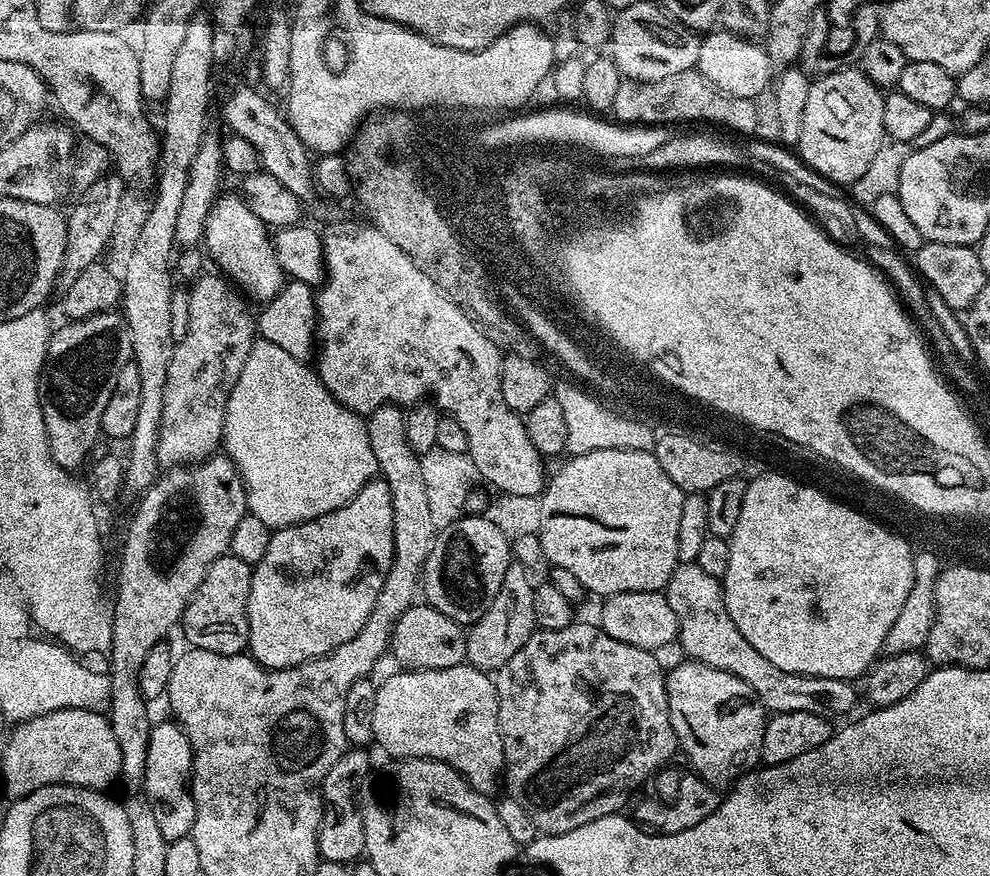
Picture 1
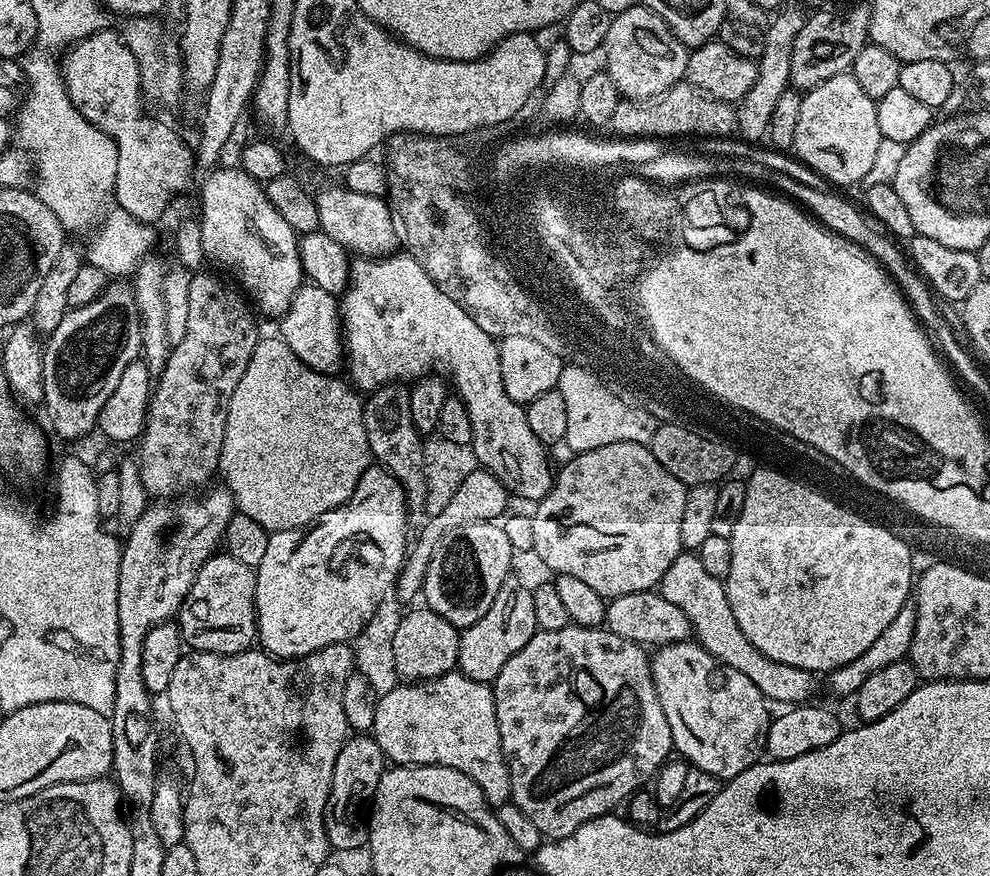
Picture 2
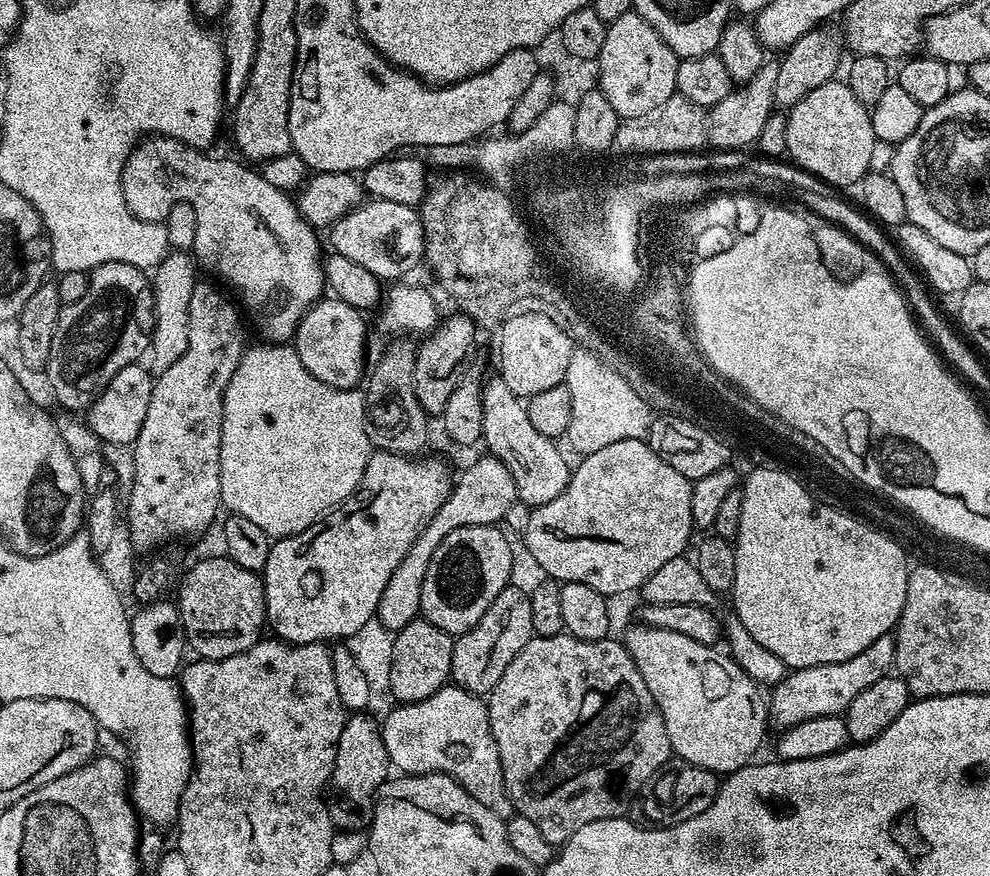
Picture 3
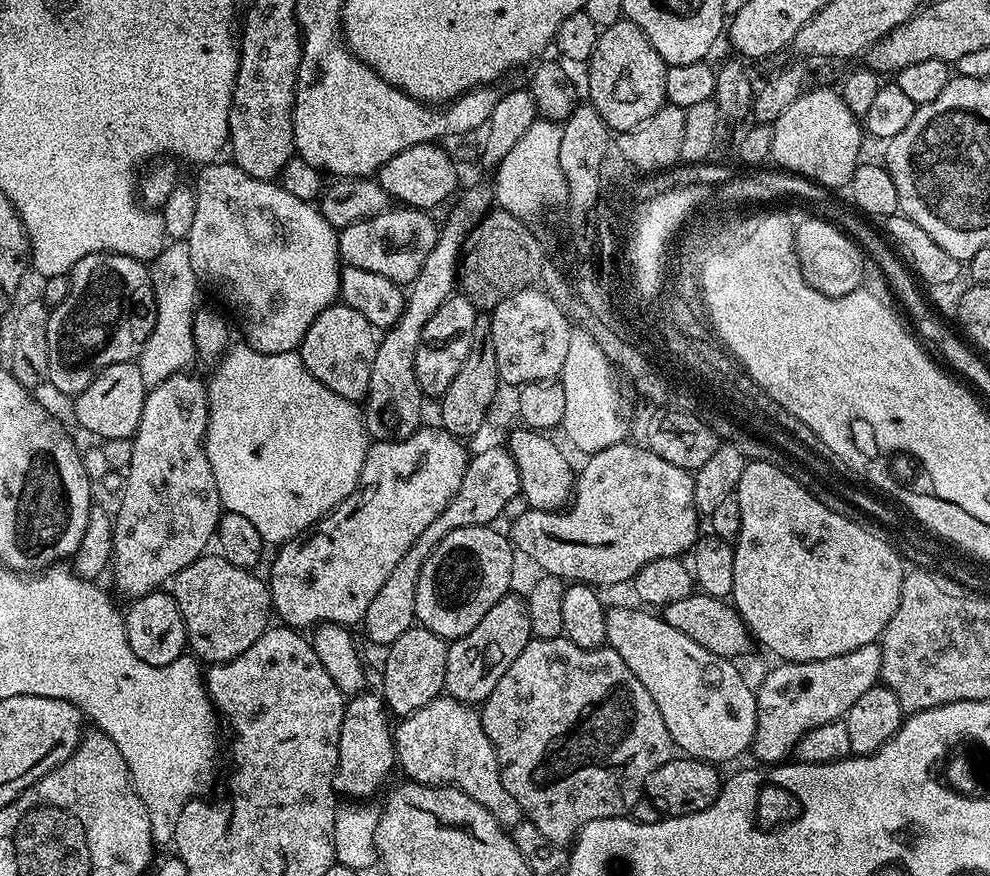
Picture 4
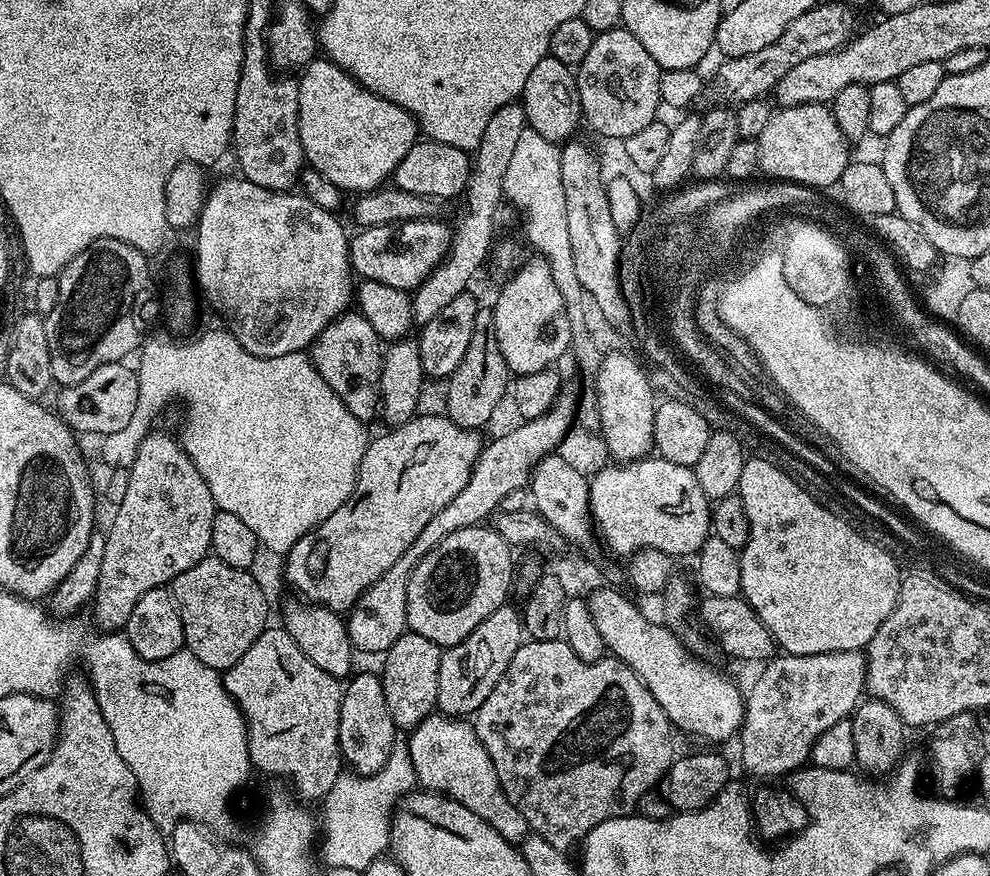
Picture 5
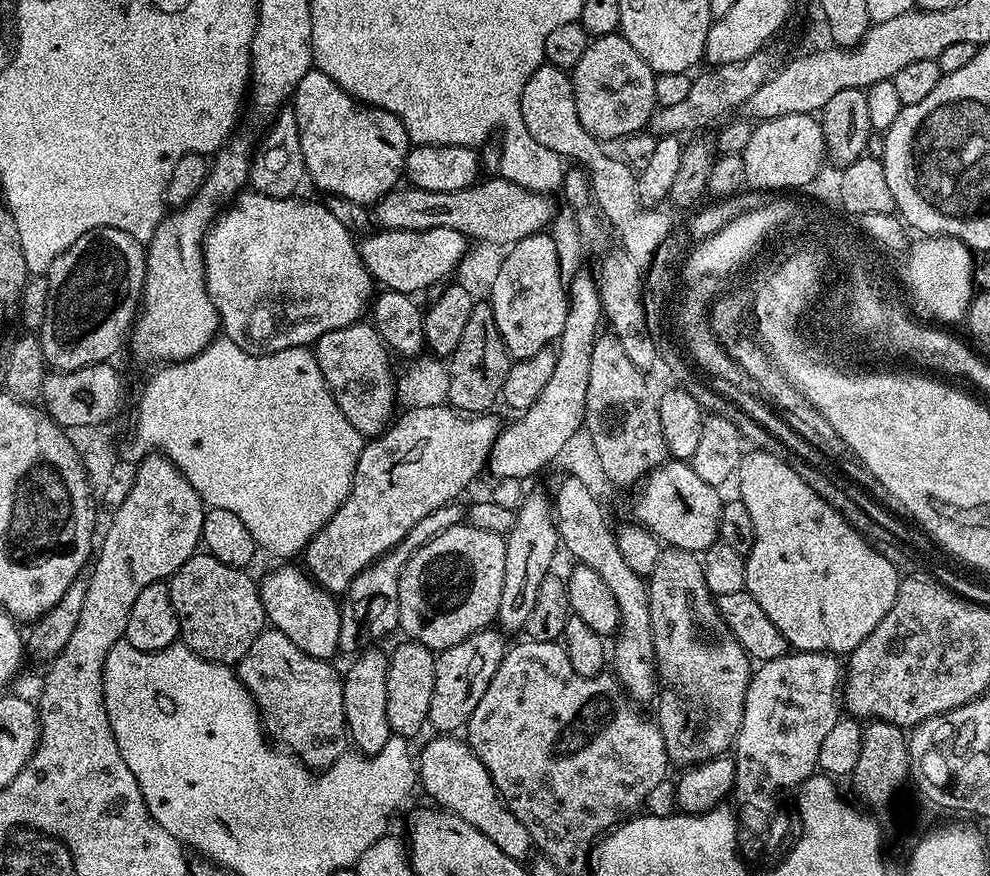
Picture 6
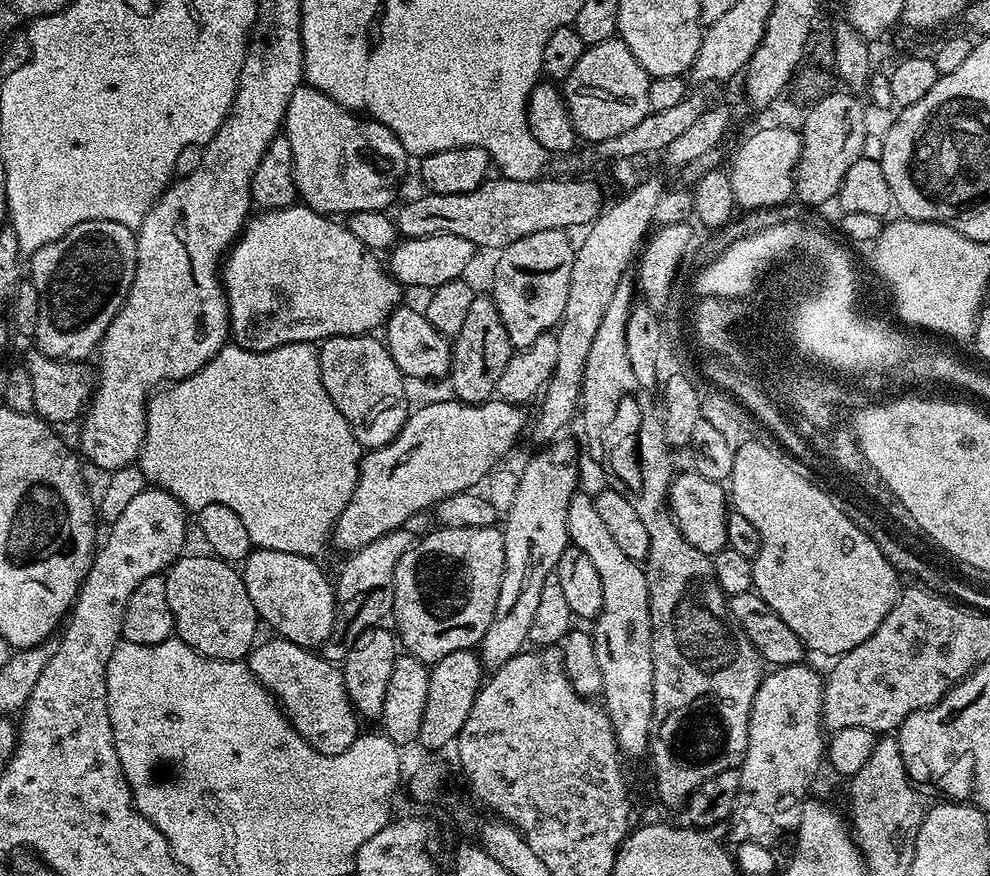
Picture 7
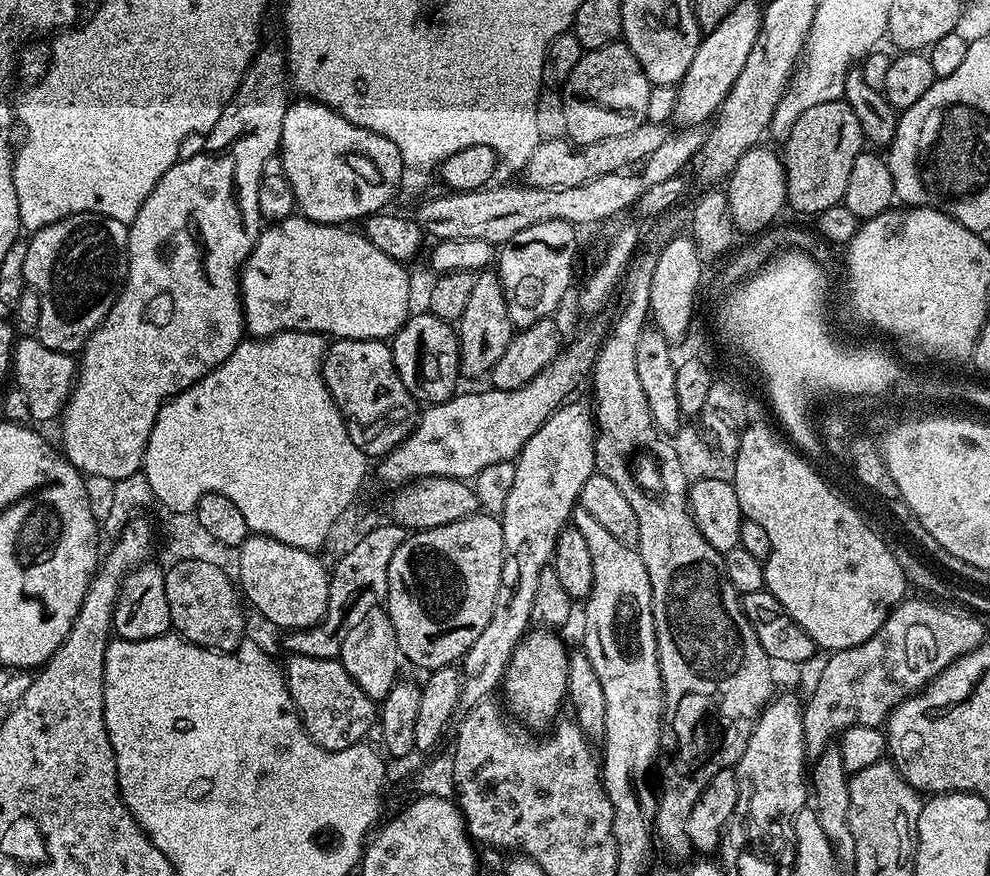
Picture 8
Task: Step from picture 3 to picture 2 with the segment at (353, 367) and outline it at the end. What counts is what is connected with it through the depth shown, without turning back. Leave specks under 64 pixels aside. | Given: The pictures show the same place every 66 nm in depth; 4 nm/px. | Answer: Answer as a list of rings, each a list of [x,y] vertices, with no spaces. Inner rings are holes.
[[[311,282],[301,283],[300,289],[292,295],[288,309],[284,315],[279,317],[280,332],[279,339],[286,342],[286,346],[290,346],[290,350],[294,350],[294,354],[298,354],[298,358],[306,365],[314,369],[315,372],[325,374],[335,373],[336,367],[341,367],[342,357],[344,356],[344,341],[342,339],[342,325],[340,323],[340,305],[337,297],[331,292],[322,290]]]

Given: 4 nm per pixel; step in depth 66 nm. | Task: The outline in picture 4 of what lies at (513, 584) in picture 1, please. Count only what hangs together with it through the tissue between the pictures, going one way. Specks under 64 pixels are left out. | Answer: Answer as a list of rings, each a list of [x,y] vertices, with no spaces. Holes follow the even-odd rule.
[[[513,594],[498,598],[498,602],[494,602],[494,606],[490,606],[490,610],[486,610],[482,622],[478,622],[478,626],[474,626],[474,630],[470,630],[470,634],[449,643],[446,654],[444,692],[453,700],[463,704],[483,705],[484,699],[491,694],[494,686],[498,686],[498,678],[502,678],[502,674],[506,674],[506,670],[510,670],[510,662],[514,662],[514,658],[518,658],[518,654],[522,654],[522,650],[526,650],[528,641],[531,639],[533,639],[533,635],[530,630],[527,599]]]

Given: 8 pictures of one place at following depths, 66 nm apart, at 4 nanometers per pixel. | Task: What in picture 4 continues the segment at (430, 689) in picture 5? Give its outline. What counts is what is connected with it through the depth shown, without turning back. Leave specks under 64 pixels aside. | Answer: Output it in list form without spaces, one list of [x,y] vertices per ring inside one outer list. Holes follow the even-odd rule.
[[[414,626],[387,645],[384,656],[384,688],[382,695],[393,717],[403,718],[422,710],[444,692],[446,682],[446,654],[449,641],[430,630]]]

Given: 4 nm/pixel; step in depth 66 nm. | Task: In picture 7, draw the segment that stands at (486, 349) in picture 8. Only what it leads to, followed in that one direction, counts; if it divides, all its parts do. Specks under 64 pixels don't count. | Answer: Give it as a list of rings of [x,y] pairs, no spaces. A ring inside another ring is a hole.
[[[477,294],[474,302],[470,302],[470,311],[466,314],[462,330],[458,330],[451,345],[450,383],[453,397],[462,404],[481,404],[483,400],[493,399],[498,378],[502,378],[502,370],[506,370],[506,362],[510,362],[514,349],[510,334],[506,334],[502,314],[498,314],[498,306],[491,295]]]

